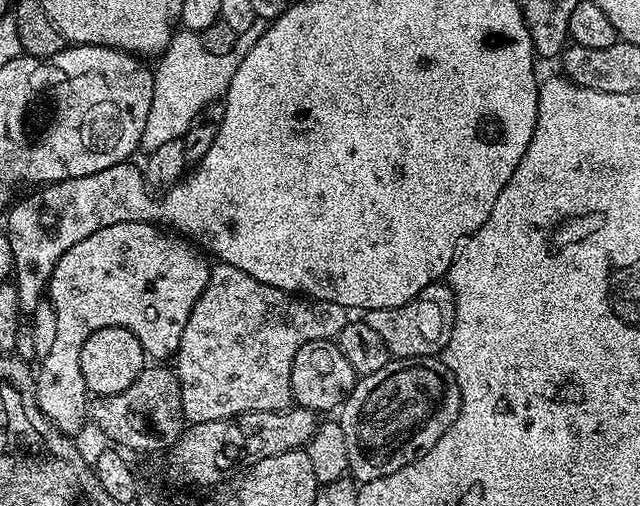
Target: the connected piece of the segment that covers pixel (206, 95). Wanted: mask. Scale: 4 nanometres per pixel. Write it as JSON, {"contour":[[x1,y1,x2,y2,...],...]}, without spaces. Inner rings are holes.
{"contour":[[258,20,250,24,246,32,237,34,233,51,226,56,214,56,213,53,206,52,197,31,177,29,167,48,159,55,160,63,155,63,154,66,154,100,150,102,150,116,146,116,146,128,142,132,140,150,150,152,166,144,166,140,183,139,194,116,198,116,202,108,206,108,212,102,221,101,227,95,228,85,238,64,242,64,246,52,250,52,250,48,258,44,265,29,263,21]]}

